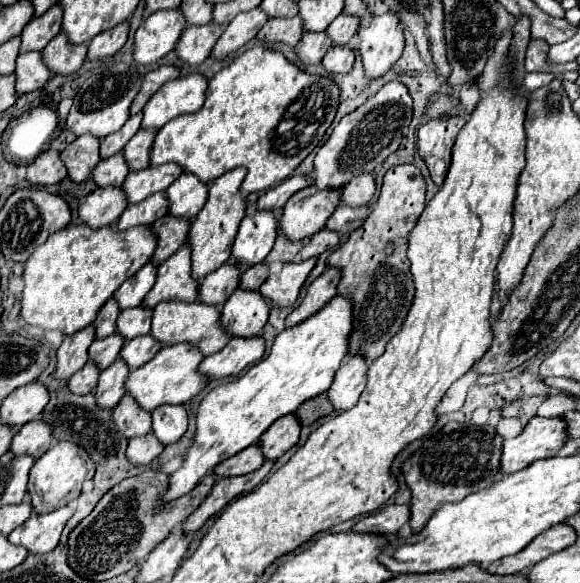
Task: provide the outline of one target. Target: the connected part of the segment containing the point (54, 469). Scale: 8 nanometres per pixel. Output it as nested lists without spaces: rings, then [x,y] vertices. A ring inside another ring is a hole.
[[[57,442],[51,446],[41,458],[35,460],[31,474],[29,474],[29,496],[33,500],[33,508],[37,514],[47,514],[63,504],[69,502],[71,494],[73,498],[79,496],[81,484],[95,474],[95,464],[89,460],[89,454],[73,442]]]

